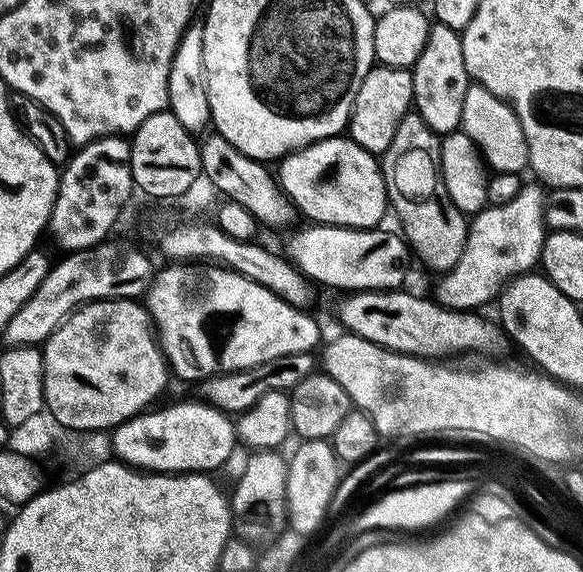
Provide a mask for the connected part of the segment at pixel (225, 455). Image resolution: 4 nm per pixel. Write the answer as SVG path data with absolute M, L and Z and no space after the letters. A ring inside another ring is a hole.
M195 399L195 401L186 401L183 405L170 405L167 409L163 407L155 408L153 411L147 411L140 417L134 417L130 421L125 421L123 425L118 426L113 430L113 456L117 458L123 465L128 465L132 469L139 471L145 471L147 473L164 473L167 475L214 475L217 474L217 469L222 469L230 460L234 457L234 448L239 448L240 442L238 439L238 430L235 422L232 420L231 414L221 413L216 407L206 404L201 399Z

